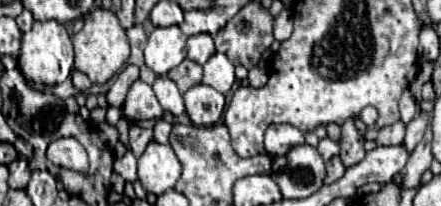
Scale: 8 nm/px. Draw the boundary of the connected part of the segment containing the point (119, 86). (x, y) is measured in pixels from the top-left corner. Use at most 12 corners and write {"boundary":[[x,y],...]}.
{"boundary":[[128,65],[112,83],[106,99],[122,107],[130,85],[138,79],[138,67]]}

